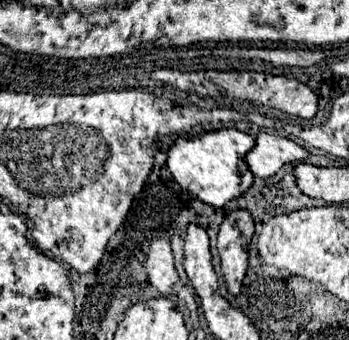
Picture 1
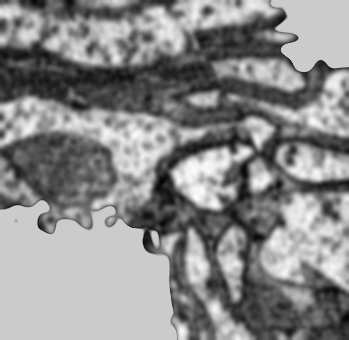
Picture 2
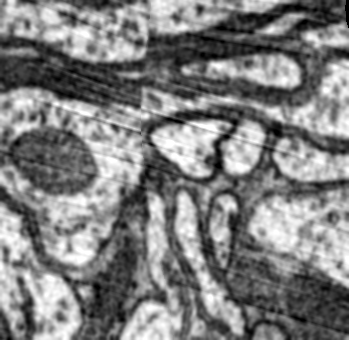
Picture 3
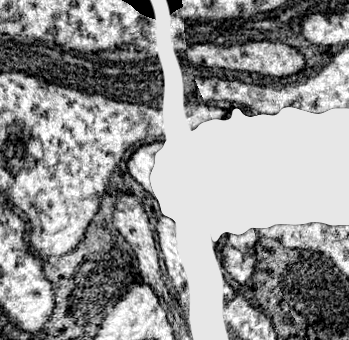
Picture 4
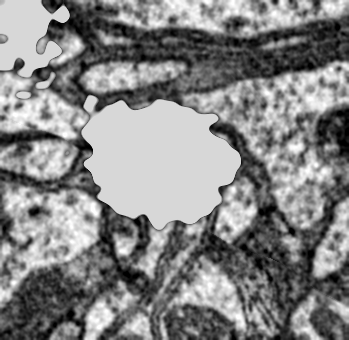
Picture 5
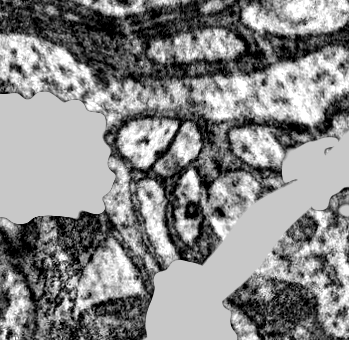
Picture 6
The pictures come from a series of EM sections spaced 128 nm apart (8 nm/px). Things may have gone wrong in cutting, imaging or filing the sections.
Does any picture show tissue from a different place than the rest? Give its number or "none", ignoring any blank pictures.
none

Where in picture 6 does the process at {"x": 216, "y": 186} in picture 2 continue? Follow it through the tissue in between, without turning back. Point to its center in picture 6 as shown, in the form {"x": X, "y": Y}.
{"x": 146, "y": 142}

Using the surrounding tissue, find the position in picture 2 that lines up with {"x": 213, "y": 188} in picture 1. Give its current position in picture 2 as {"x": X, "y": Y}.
{"x": 214, "y": 200}

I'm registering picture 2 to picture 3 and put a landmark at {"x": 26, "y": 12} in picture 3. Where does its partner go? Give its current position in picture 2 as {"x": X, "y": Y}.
{"x": 35, "y": 17}

